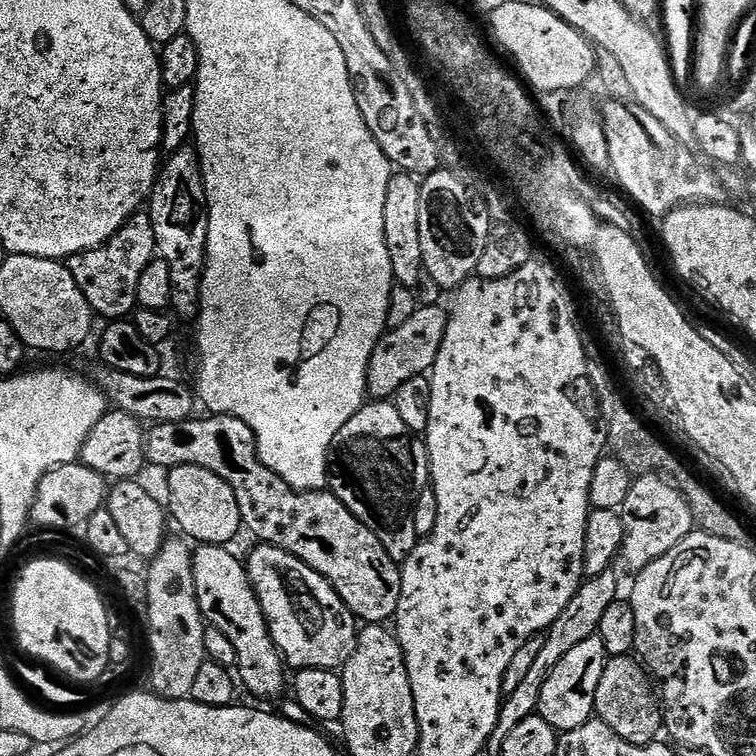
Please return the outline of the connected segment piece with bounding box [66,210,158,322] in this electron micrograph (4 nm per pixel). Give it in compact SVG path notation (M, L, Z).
M141 210L132 215L102 246L94 250L79 252L69 256L66 263L74 282L78 282L78 290L86 294L86 302L90 302L93 313L97 317L105 316L105 321L123 320L135 313L138 305L138 281L142 278L142 270L157 259L156 239L154 238L154 222L147 211Z

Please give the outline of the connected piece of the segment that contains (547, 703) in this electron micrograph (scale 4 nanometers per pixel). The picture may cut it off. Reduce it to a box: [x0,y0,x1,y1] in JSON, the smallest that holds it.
[538,635,609,734]

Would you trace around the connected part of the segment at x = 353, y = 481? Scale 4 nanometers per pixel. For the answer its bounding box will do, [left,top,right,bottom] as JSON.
[328,398,429,562]

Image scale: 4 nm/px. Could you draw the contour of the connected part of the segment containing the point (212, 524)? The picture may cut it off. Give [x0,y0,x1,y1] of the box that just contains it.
[166,466,242,546]

